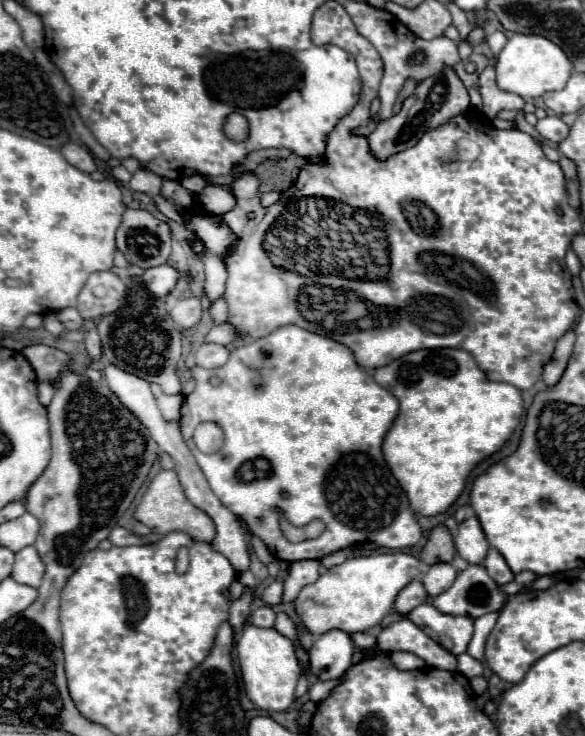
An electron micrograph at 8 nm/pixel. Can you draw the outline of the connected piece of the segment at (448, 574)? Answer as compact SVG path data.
M440 562L440 564L430 566L430 570L422 578L422 584L430 596L436 596L436 594L442 594L444 590L448 590L448 586L452 586L454 578L456 578L456 570L450 564Z

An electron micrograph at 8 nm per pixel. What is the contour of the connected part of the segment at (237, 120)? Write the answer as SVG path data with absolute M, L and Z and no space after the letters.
M234 112L234 114L228 118L224 130L226 130L226 134L228 134L230 138L246 138L246 134L248 134L246 118L244 118L242 114L236 114L236 112Z

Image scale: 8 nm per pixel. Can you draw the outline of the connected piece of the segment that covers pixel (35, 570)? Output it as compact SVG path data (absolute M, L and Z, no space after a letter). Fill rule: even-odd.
M26 546L24 550L16 552L16 560L14 560L14 568L10 576L16 582L32 586L32 588L40 586L40 580L44 576L44 562L36 554L34 546Z

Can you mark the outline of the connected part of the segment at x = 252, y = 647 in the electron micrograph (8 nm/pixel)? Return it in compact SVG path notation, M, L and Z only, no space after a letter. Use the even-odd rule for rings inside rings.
M248 624L242 632L242 638L236 642L238 650L238 662L242 680L246 686L248 698L266 712L282 712L294 702L294 690L296 682L300 678L300 660L296 656L294 642L286 636L282 636L276 628L258 628Z

